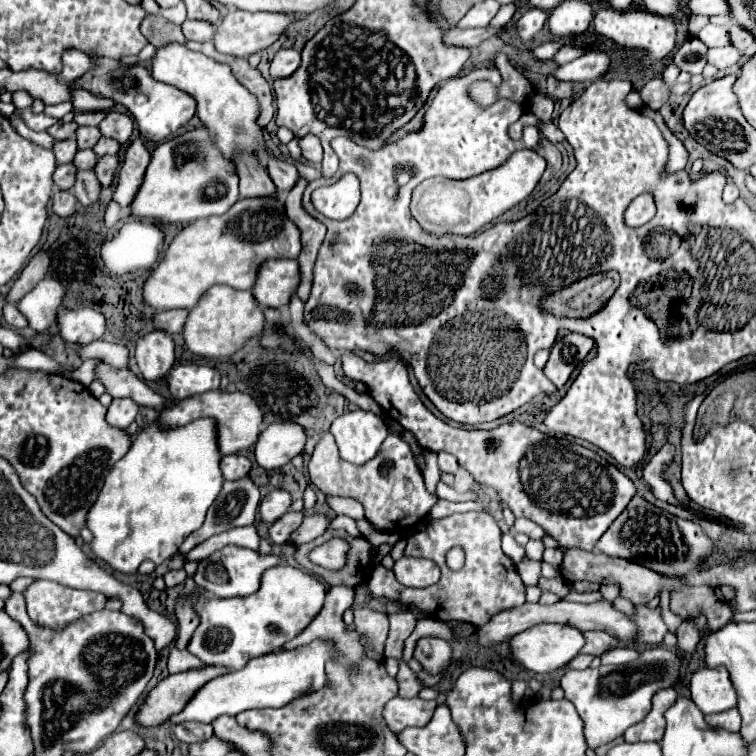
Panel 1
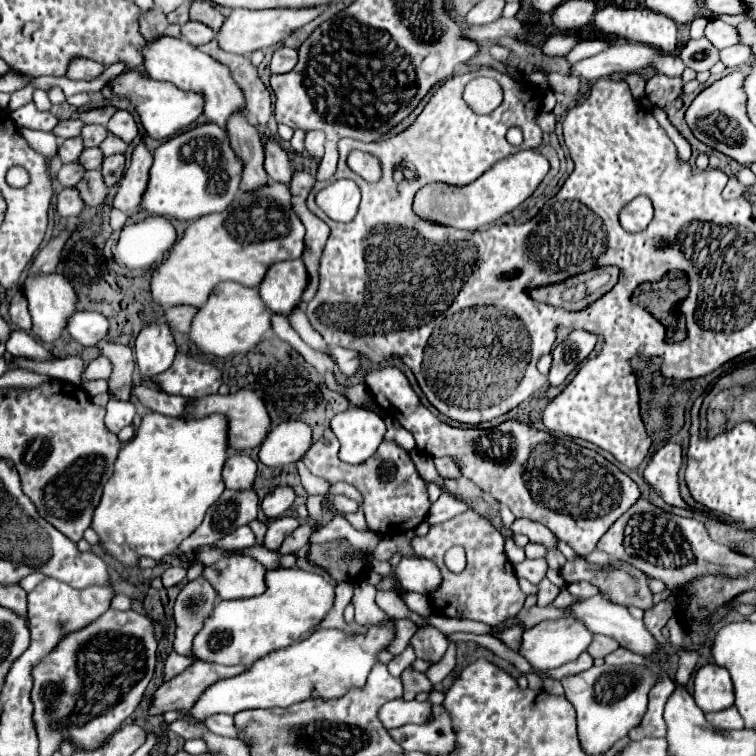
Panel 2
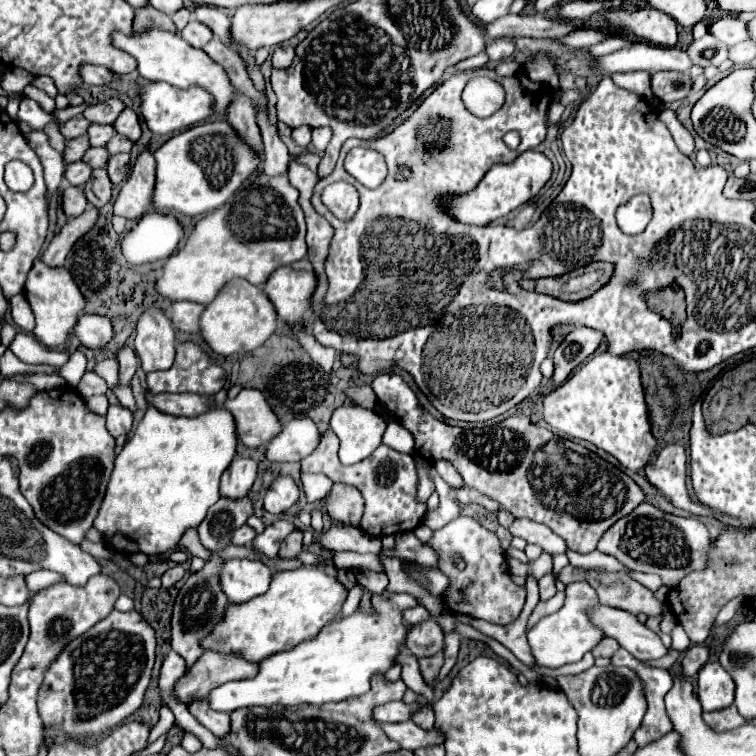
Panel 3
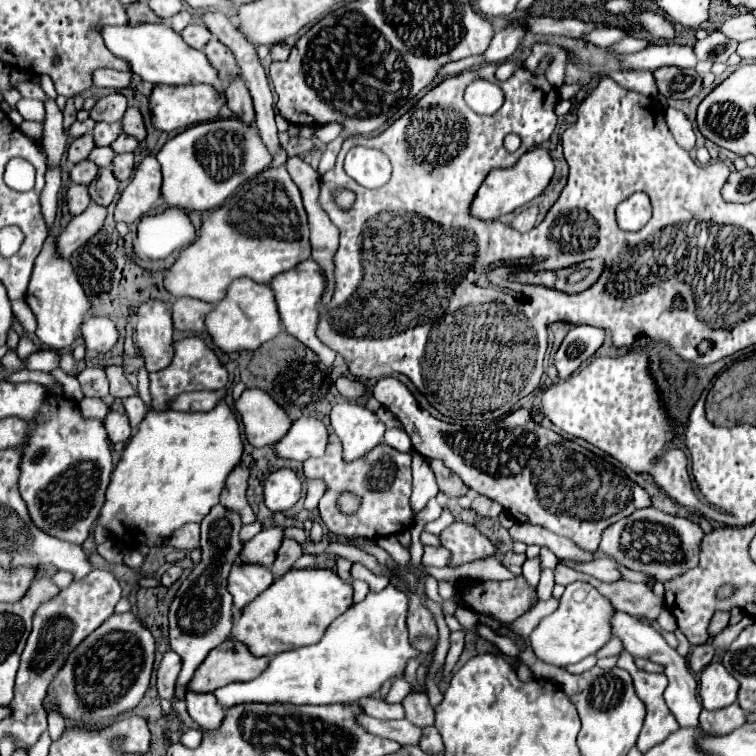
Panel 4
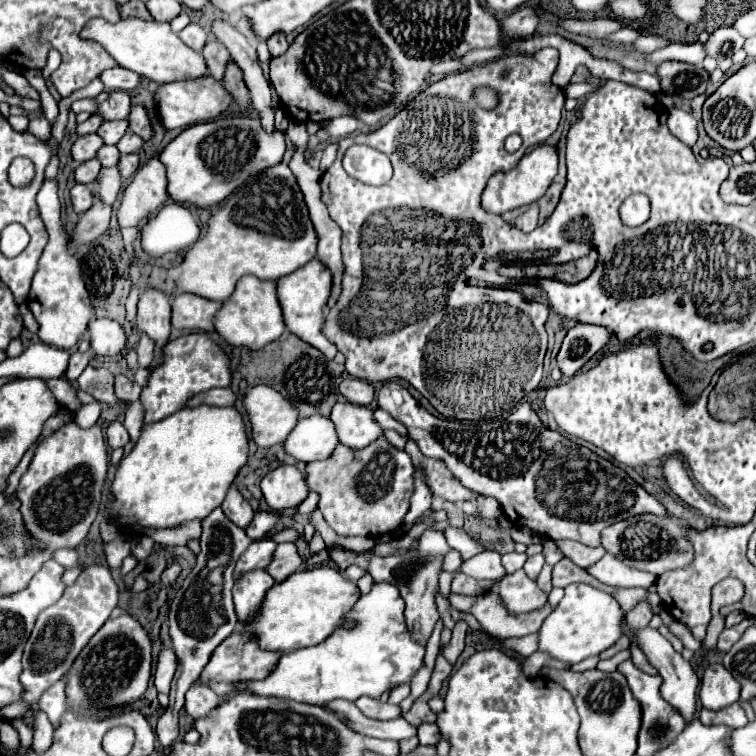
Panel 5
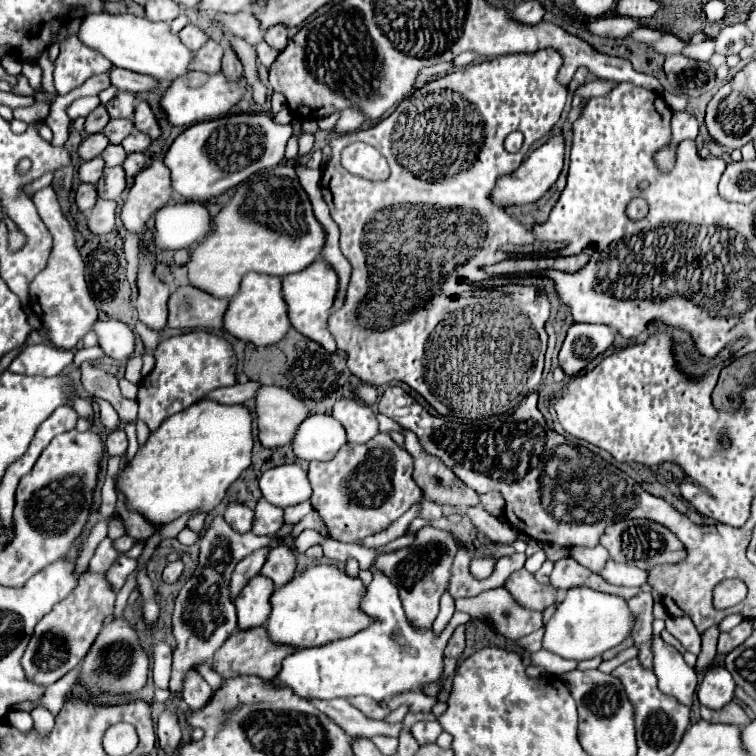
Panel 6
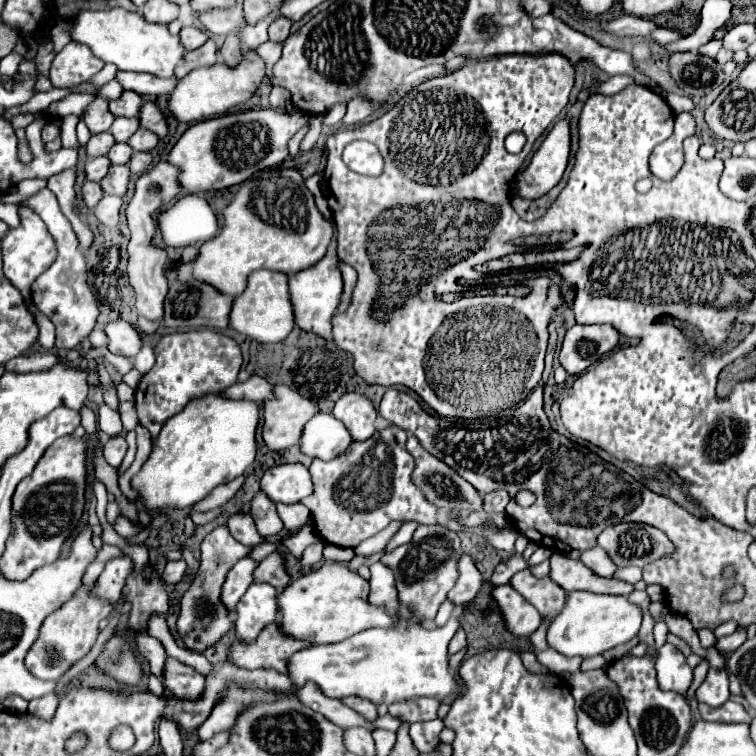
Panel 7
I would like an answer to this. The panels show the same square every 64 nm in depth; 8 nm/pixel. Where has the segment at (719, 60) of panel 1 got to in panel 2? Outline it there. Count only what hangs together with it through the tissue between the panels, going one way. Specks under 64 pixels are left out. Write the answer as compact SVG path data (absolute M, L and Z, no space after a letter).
M736 44L732 48L724 48L720 50L720 62L728 68L734 68L742 62L750 60L750 48L748 46L742 46L742 44Z

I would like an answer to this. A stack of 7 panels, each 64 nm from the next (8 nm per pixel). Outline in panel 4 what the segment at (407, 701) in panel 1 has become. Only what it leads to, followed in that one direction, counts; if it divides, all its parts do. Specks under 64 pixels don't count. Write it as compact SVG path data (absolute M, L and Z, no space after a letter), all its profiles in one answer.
M362 698L360 706L364 708L364 712L368 716L378 718L378 720L398 720L398 718L404 718L402 704L388 704L388 702L378 700L378 698Z

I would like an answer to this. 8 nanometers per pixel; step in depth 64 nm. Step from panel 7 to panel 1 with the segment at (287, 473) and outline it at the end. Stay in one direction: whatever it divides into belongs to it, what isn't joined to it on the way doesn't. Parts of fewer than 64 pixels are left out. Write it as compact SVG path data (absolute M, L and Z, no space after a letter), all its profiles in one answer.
M274 490L266 494L258 506L260 520L266 524L274 524L280 516L284 516L290 510L292 496L286 490Z

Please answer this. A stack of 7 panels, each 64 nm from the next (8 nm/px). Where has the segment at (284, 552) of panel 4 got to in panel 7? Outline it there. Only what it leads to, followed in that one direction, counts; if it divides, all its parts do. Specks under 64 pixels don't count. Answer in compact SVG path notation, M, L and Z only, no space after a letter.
M272 552L270 556L266 556L260 562L260 566L256 568L256 572L254 572L254 582L268 582L278 592L284 590L288 586L288 582L290 582L284 558L278 552Z

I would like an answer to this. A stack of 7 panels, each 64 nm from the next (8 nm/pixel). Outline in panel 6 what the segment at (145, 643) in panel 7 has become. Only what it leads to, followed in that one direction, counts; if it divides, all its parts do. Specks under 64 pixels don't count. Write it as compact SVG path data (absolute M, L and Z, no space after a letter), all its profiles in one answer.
M154 644L154 664L152 664L154 684L158 688L168 688L170 672L172 672L172 648L168 644Z

